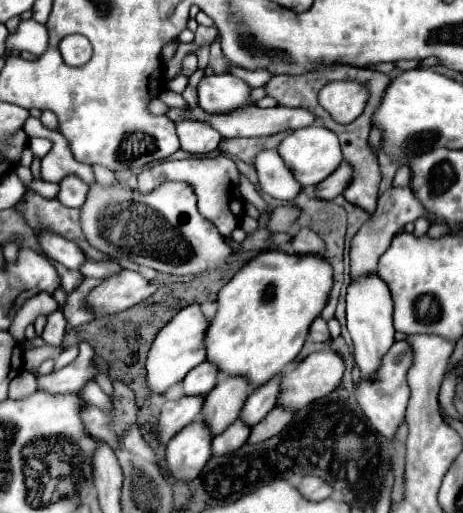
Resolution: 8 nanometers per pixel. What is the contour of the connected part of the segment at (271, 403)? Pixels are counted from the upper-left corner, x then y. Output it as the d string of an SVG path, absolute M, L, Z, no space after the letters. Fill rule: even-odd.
M280 376L268 380L266 384L262 384L260 388L256 388L242 410L242 420L250 426L258 424L274 406L276 406L276 398L280 394Z

